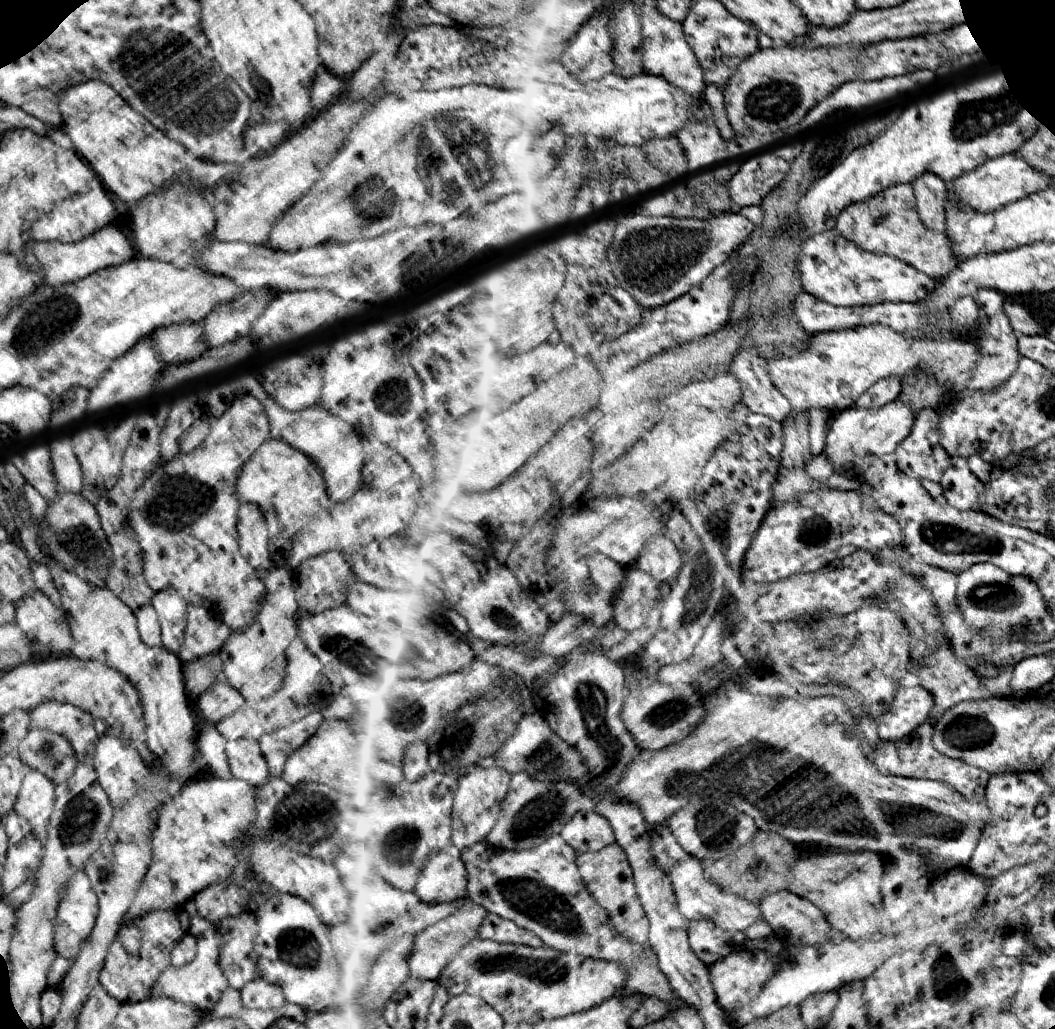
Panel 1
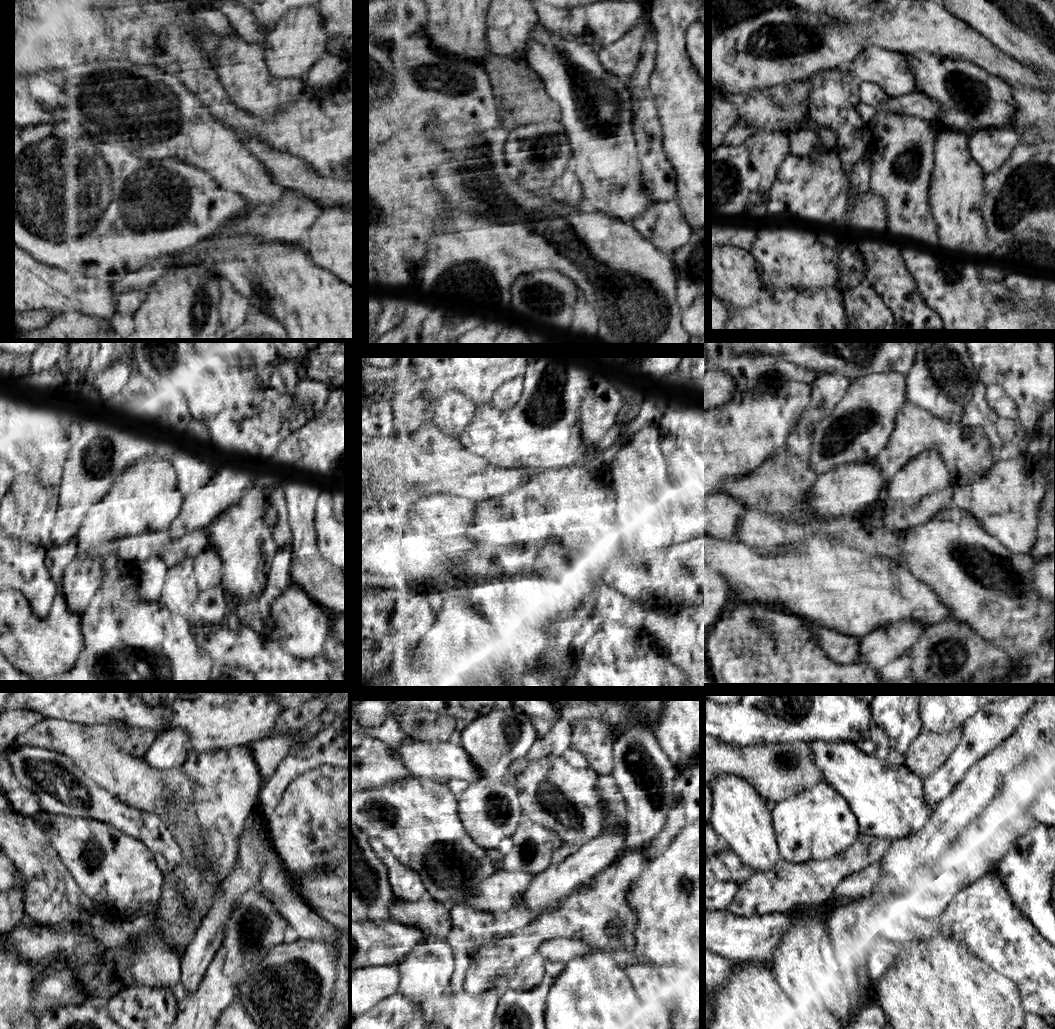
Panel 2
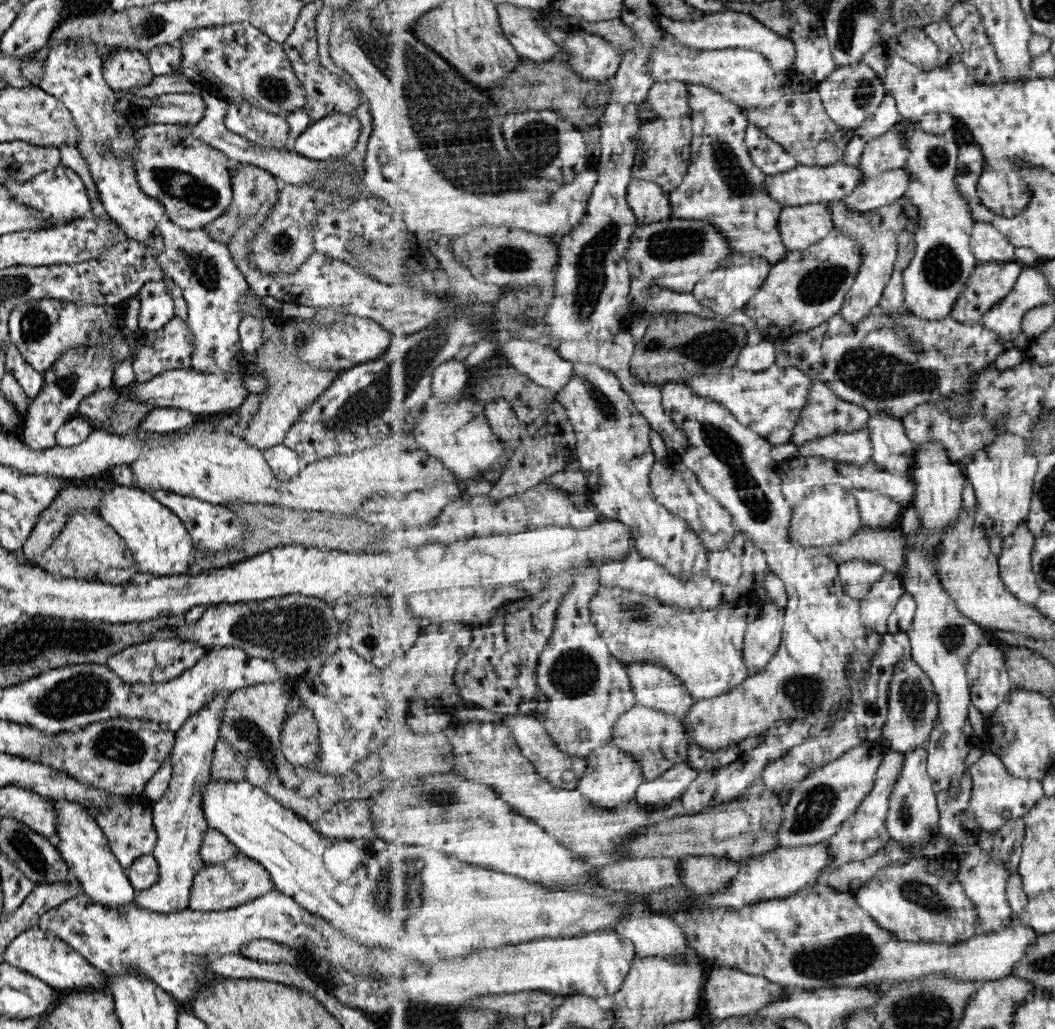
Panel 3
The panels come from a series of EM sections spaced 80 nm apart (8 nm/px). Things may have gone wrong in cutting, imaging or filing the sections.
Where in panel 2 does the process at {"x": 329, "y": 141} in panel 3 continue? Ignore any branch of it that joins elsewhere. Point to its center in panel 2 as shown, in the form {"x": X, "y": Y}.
{"x": 991, "y": 148}

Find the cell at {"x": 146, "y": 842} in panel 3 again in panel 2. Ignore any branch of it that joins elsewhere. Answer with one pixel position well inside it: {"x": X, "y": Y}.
{"x": 816, "y": 824}

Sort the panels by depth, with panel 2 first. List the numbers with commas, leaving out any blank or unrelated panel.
2, 1, 3

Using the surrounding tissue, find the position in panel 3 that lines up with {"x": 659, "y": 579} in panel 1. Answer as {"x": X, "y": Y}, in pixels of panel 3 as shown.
{"x": 458, "y": 376}

